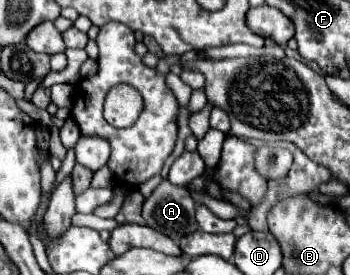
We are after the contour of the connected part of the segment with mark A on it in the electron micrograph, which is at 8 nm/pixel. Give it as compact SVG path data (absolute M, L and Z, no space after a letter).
M162 180L152 196L146 198L142 216L150 228L156 228L172 240L180 240L198 230L194 210L196 202L186 186L174 186Z

